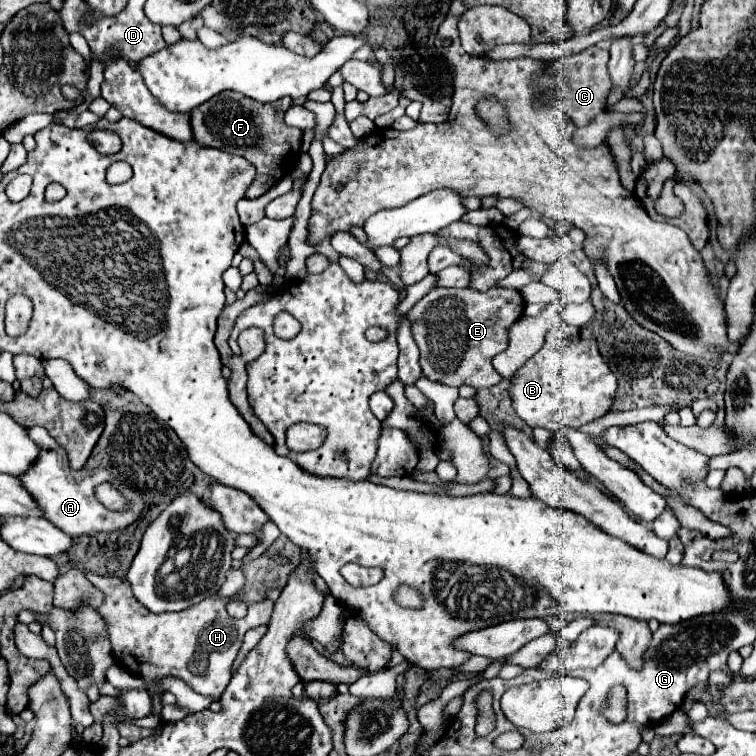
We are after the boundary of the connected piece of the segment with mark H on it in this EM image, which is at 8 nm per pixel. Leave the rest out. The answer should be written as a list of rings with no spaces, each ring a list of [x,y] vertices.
[[[90,569],[84,573],[88,581],[92,581],[92,585],[106,595],[106,601],[102,607],[98,607],[98,611],[108,623],[108,635],[118,663],[148,683],[156,683],[166,675],[176,675],[204,696],[220,697],[224,693],[228,681],[232,679],[230,667],[238,649],[242,647],[246,631],[269,623],[274,609],[274,601],[264,597],[250,605],[244,619],[234,619],[226,613],[228,599],[218,599],[214,595],[190,609],[156,615],[136,601],[128,581],[118,577],[100,577]]]

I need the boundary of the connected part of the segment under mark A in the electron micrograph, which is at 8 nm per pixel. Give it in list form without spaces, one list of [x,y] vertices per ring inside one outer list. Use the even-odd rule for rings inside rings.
[[[32,427],[26,431],[28,431],[28,437],[32,437],[36,445],[40,445],[40,461],[36,461],[36,465],[32,465],[32,469],[28,469],[24,477],[18,477],[18,481],[28,489],[28,493],[32,493],[32,497],[36,497],[36,501],[40,501],[40,509],[44,509],[44,517],[52,521],[52,525],[56,525],[60,531],[68,533],[70,537],[94,535],[100,531],[116,531],[130,525],[142,513],[144,505],[140,495],[126,487],[118,487],[120,493],[128,499],[130,507],[126,511],[112,511],[100,505],[100,501],[96,501],[94,487],[106,481],[114,483],[112,473],[108,473],[106,469],[74,471],[68,467],[66,451],[44,431],[44,427]]]

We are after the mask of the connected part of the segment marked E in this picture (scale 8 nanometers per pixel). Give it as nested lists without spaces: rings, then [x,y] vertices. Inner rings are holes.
[[[492,287],[486,293],[472,291],[472,289],[432,289],[424,299],[420,299],[410,311],[408,317],[412,321],[412,335],[420,347],[420,365],[422,373],[438,383],[444,385],[470,385],[470,387],[492,387],[502,377],[492,367],[492,359],[508,347],[508,327],[520,317],[524,309],[524,297],[516,289],[506,287]]]

